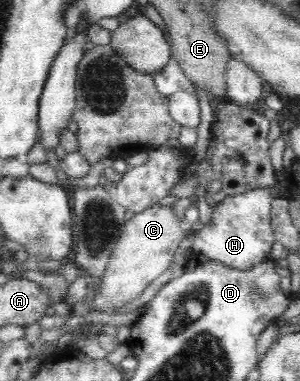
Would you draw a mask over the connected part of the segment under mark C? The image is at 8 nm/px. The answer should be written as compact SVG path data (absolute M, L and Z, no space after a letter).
M154 205L128 217L107 261L100 290L90 297L90 310L113 315L121 312L127 303L140 298L146 288L170 268L180 242L185 238L185 229L183 221L176 218L170 206Z

